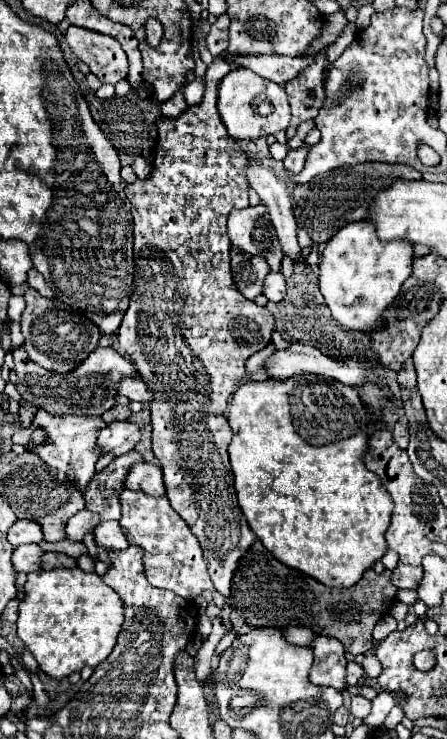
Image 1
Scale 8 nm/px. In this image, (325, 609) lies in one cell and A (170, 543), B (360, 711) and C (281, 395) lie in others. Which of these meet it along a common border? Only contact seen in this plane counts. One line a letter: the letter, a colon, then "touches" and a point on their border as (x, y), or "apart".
A: apart
B: apart
C: touches (306, 573)

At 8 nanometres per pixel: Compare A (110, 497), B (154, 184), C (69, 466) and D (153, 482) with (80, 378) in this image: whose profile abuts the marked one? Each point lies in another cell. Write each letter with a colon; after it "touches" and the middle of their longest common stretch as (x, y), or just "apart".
A: apart
B: touches (131, 361)
C: touches (69, 414)
D: apart

